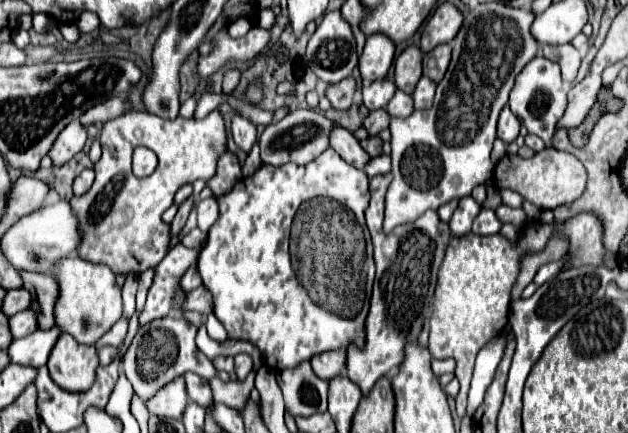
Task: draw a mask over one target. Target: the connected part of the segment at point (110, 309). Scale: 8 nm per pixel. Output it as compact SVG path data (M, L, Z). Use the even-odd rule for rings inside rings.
M63 258L59 262L59 300L55 306L57 326L75 336L79 344L95 344L121 318L121 288L107 266L97 266L81 258Z

